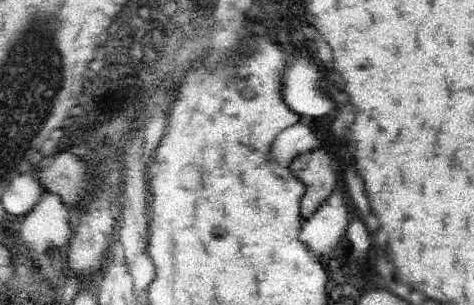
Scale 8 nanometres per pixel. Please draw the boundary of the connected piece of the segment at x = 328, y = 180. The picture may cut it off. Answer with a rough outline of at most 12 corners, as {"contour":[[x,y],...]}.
{"contour":[[326,150],[296,156],[290,170],[306,184],[300,216],[308,218],[334,188]]}

